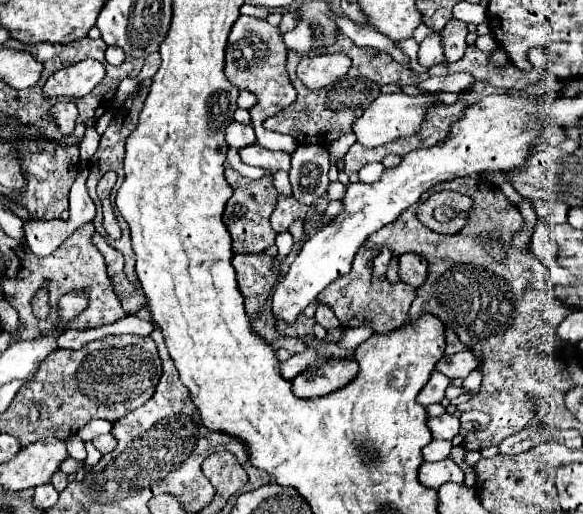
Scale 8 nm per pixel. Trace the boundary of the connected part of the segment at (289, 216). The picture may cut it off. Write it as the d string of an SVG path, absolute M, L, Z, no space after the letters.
M279 197L277 201L277 207L271 215L271 225L277 233L281 231L287 231L289 225L295 221L295 219L311 219L313 215L313 207L311 205L303 205L303 203L297 203L293 197Z

